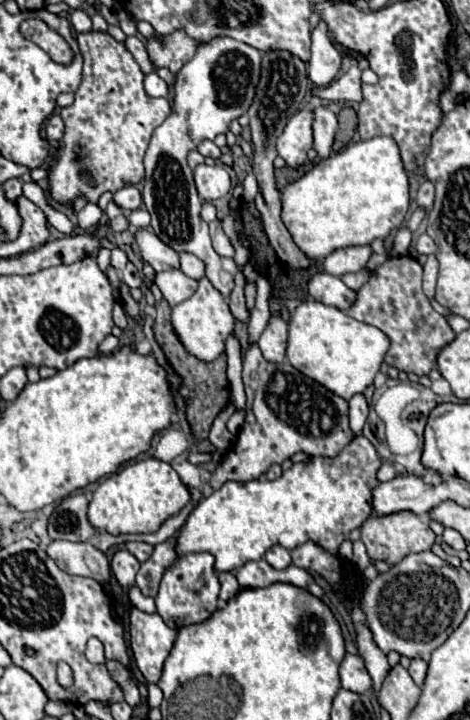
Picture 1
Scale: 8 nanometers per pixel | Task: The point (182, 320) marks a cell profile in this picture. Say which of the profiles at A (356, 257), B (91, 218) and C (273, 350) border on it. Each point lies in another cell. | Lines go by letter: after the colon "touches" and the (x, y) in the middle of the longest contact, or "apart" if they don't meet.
A: apart
B: apart
C: apart

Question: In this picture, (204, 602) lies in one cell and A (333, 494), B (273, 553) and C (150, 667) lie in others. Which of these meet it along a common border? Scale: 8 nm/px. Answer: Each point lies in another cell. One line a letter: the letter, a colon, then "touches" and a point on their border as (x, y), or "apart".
A: touches (204, 551)
B: apart
C: touches (165, 622)

